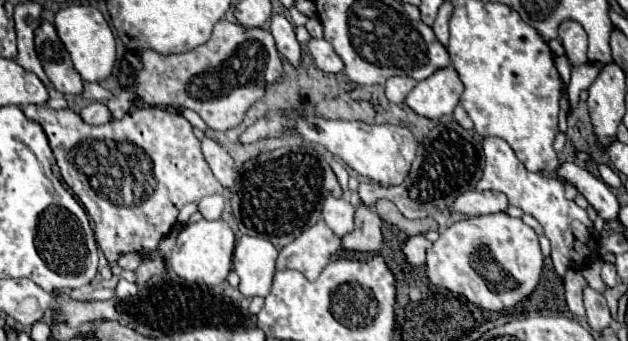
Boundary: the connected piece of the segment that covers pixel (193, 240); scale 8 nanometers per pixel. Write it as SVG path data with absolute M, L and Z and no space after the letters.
M201 220L197 224L185 226L183 232L177 236L177 244L171 250L171 268L179 278L183 278L187 282L217 286L217 284L225 282L227 274L231 272L233 248L235 248L235 236L227 222Z

